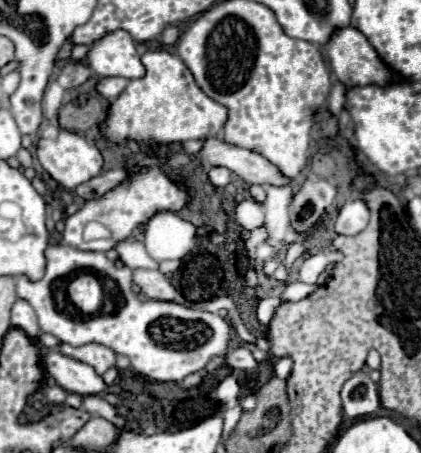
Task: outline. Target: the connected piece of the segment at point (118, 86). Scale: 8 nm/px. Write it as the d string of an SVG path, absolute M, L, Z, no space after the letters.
M114 76L114 78L100 78L98 84L96 84L96 92L104 100L114 100L114 98L120 96L120 92L122 92L122 88L126 88L126 84L128 84L128 80L126 78L118 78L118 76Z

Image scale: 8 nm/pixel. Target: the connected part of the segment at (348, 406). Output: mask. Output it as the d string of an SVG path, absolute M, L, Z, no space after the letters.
M356 372L346 380L342 388L342 412L348 420L360 420L372 416L380 408L378 386L370 380L368 374Z

